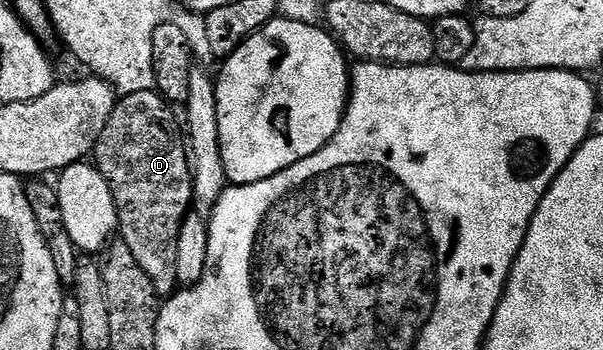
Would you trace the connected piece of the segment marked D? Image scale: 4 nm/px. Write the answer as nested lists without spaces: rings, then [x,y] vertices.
[[[154,90],[121,95],[114,103],[112,116],[108,116],[108,124],[104,124],[104,132],[100,132],[100,140],[96,140],[92,155],[93,165],[104,176],[116,204],[120,240],[128,244],[132,256],[136,256],[136,262],[144,268],[144,276],[152,280],[152,288],[156,288],[159,296],[169,296],[179,289],[176,276],[177,244],[180,228],[194,204],[192,159],[188,153],[183,123],[179,115],[178,118],[174,115],[174,110],[175,107]]]

